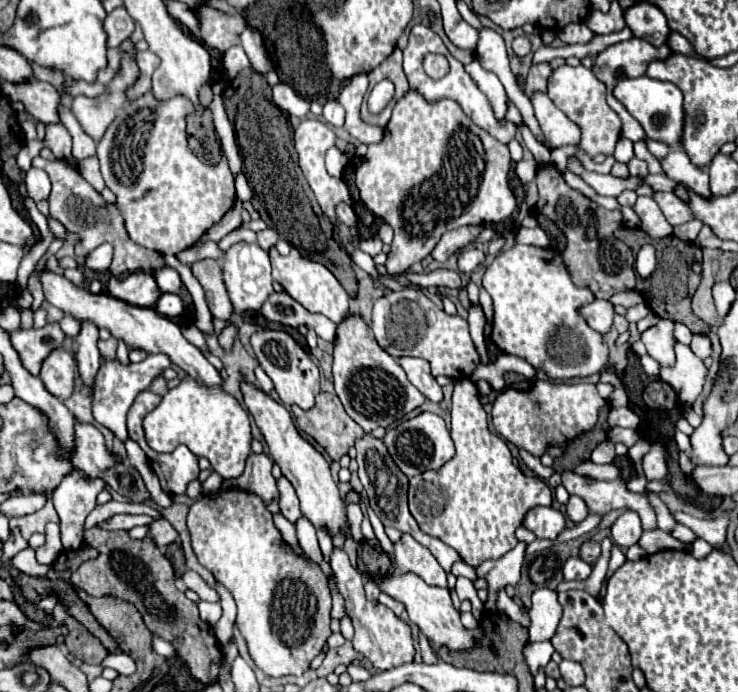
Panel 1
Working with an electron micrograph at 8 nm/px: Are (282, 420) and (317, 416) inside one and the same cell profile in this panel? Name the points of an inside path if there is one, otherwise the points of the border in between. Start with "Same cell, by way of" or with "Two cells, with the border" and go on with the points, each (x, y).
Two cells, with the border (289, 408), (298, 429), (322, 449), (331, 460)

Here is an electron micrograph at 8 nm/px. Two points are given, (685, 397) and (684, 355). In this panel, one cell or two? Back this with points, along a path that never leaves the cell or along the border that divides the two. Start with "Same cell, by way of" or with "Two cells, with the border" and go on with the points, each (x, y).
Same cell, by way of (688, 376)

